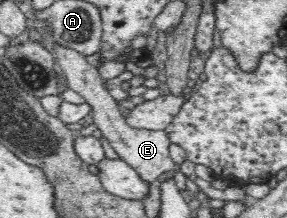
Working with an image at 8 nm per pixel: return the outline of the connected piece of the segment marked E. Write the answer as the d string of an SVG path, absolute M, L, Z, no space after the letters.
M53 41L52 47L55 50L56 62L63 70L68 82L68 88L81 94L91 105L94 124L101 130L107 142L116 150L120 158L137 170L141 178L149 181L149 184L166 170L173 170L175 167L168 151L170 140L165 131L145 130L129 126L127 119L119 112L119 102L103 87L104 78L100 75L99 69L89 64L84 54L61 45L59 41Z

